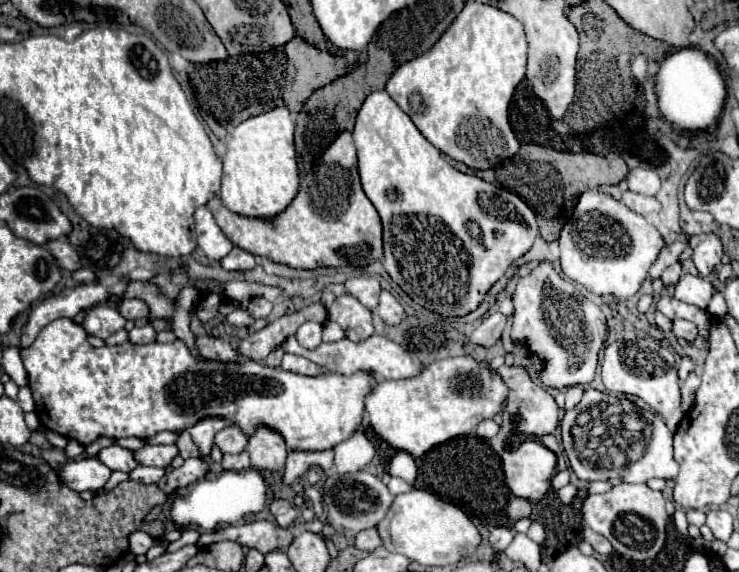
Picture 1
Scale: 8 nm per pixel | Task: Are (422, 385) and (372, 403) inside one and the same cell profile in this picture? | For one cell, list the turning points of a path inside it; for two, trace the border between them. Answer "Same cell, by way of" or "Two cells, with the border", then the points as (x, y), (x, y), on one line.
Same cell, by way of (397, 392)

